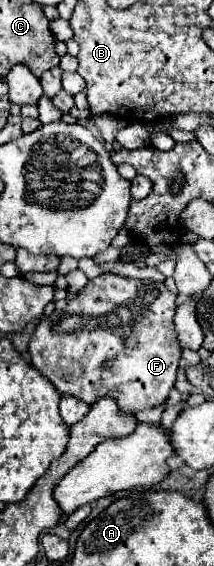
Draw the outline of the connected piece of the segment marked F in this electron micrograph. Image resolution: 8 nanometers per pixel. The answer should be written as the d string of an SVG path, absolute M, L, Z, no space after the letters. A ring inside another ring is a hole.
M101 274L89 280L87 286L73 300L67 302L67 312L55 310L57 316L45 316L37 324L29 344L31 362L47 380L51 380L51 384L59 392L73 394L87 404L97 402L97 398L101 396L113 396L117 398L121 410L135 414L143 408L163 404L173 390L177 364L181 358L181 348L177 346L173 330L176 298L177 295L159 282L133 280L117 274Z

